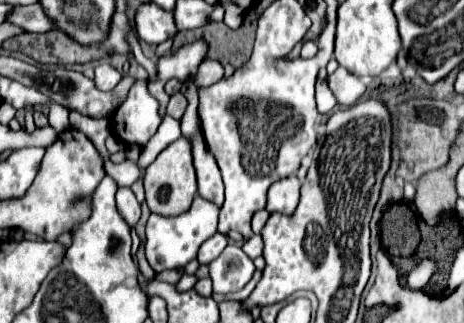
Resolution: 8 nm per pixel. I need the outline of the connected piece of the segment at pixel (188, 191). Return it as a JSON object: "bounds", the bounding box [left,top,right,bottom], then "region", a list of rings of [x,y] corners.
{"bounds":[145,138,197,216],"region":[[[185,138],[169,144],[153,164],[145,168],[145,202],[151,212],[161,216],[177,216],[189,210],[193,198],[197,194],[195,168],[191,160],[191,144]]]}

